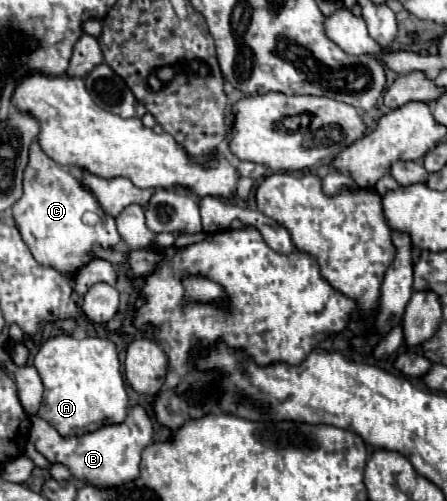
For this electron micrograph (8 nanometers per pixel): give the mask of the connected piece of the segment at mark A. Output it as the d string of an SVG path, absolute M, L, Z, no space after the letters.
M57 335L41 345L33 365L45 385L43 403L37 415L55 427L61 437L85 435L97 431L97 427L105 427L105 423L125 421L129 399L121 377L117 347L109 339L75 339L69 335Z

